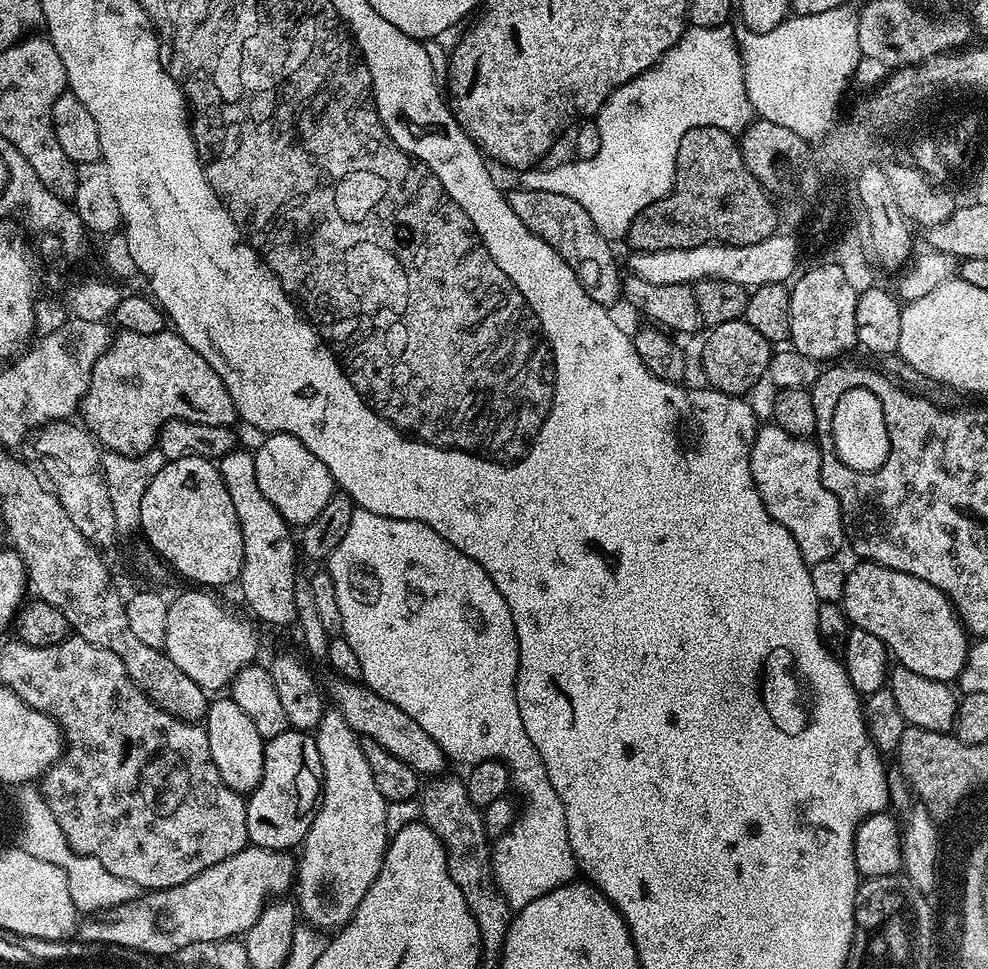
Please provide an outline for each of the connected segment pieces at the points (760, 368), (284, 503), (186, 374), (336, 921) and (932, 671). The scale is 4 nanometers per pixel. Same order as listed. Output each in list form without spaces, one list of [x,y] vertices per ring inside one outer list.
[[[743,319],[722,322],[709,332],[712,333],[704,340],[704,376],[708,379],[705,381],[722,394],[747,397],[748,391],[767,377],[774,345]]]
[[[274,432],[263,437],[260,449],[255,449],[254,474],[258,478],[258,490],[274,502],[274,510],[282,514],[282,518],[290,526],[303,526],[314,522],[318,514],[322,514],[322,509],[326,507],[326,502],[334,494],[334,485],[330,470],[302,442],[298,442],[296,436],[291,436],[285,432]]]
[[[165,330],[158,334],[130,334],[129,332],[117,331],[113,335],[112,343],[108,345],[105,352],[98,358],[98,362],[94,364],[90,386],[86,390],[84,400],[80,404],[79,415],[81,417],[84,416],[84,420],[82,419],[83,427],[92,433],[97,445],[101,449],[128,456],[144,455],[148,451],[155,449],[156,440],[160,437],[162,426],[171,420],[182,420],[190,424],[205,424],[206,426],[232,426],[238,420],[236,407],[230,398],[230,390],[226,390],[222,378],[218,378],[218,374],[214,374],[210,362],[206,362],[206,358],[202,358],[202,354],[198,354],[198,350],[191,348],[174,330]]]
[[[325,707],[314,739],[320,755],[322,795],[310,830],[298,852],[294,903],[299,915],[317,930],[339,930],[352,920],[366,890],[378,878],[390,843],[387,828],[389,801],[378,794],[370,762],[362,754],[361,737],[337,708]]]
[[[856,562],[844,580],[842,607],[849,625],[870,630],[870,634],[882,638],[899,667],[914,670],[922,678],[959,681],[966,666],[970,636],[948,596],[938,586],[881,564]]]

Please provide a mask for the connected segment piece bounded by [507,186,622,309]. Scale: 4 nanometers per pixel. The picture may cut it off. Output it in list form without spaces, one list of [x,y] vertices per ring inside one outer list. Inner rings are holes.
[[[517,187],[517,192],[507,193],[508,205],[522,218],[522,222],[531,232],[538,234],[546,246],[550,246],[574,270],[578,282],[603,308],[611,309],[612,304],[622,300],[622,275],[616,265],[616,256],[612,253],[613,245],[594,226],[594,218],[574,202],[574,198],[565,198],[563,194],[546,194],[546,190],[526,190]]]

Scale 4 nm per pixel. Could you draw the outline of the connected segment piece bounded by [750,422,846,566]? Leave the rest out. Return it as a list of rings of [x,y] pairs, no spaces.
[[[774,422],[757,427],[750,454],[750,470],[766,510],[798,542],[798,550],[809,566],[824,564],[846,544],[844,519],[838,498],[822,482],[820,449],[811,439],[786,434]]]

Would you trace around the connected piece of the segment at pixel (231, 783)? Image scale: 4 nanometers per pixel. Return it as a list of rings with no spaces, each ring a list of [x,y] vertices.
[[[216,698],[209,703],[206,727],[210,754],[214,758],[214,766],[218,766],[218,774],[222,774],[222,782],[226,782],[230,790],[251,794],[258,782],[262,782],[266,742],[258,734],[258,726],[250,722],[250,714],[246,714],[246,710],[242,710],[242,706],[235,704],[231,698]]]

